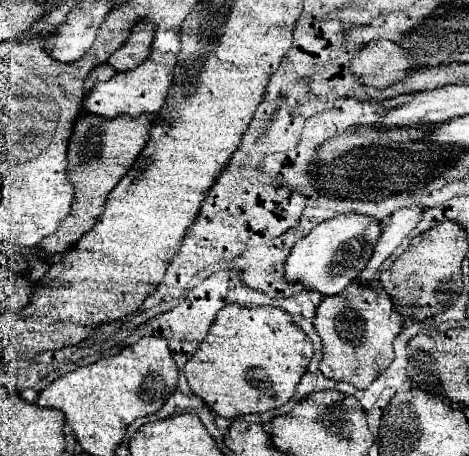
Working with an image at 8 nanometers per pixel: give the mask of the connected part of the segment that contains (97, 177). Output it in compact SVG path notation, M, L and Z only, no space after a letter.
M84 115L76 121L68 143L68 167L66 167L68 183L74 187L74 203L70 215L60 223L58 231L42 239L42 243L38 245L38 253L42 253L44 259L68 251L86 231L90 231L90 227L102 215L106 195L110 195L114 183L118 183L118 179L126 175L136 155L148 143L148 133L150 133L150 121L146 117L120 115L118 119L108 121L98 115Z

